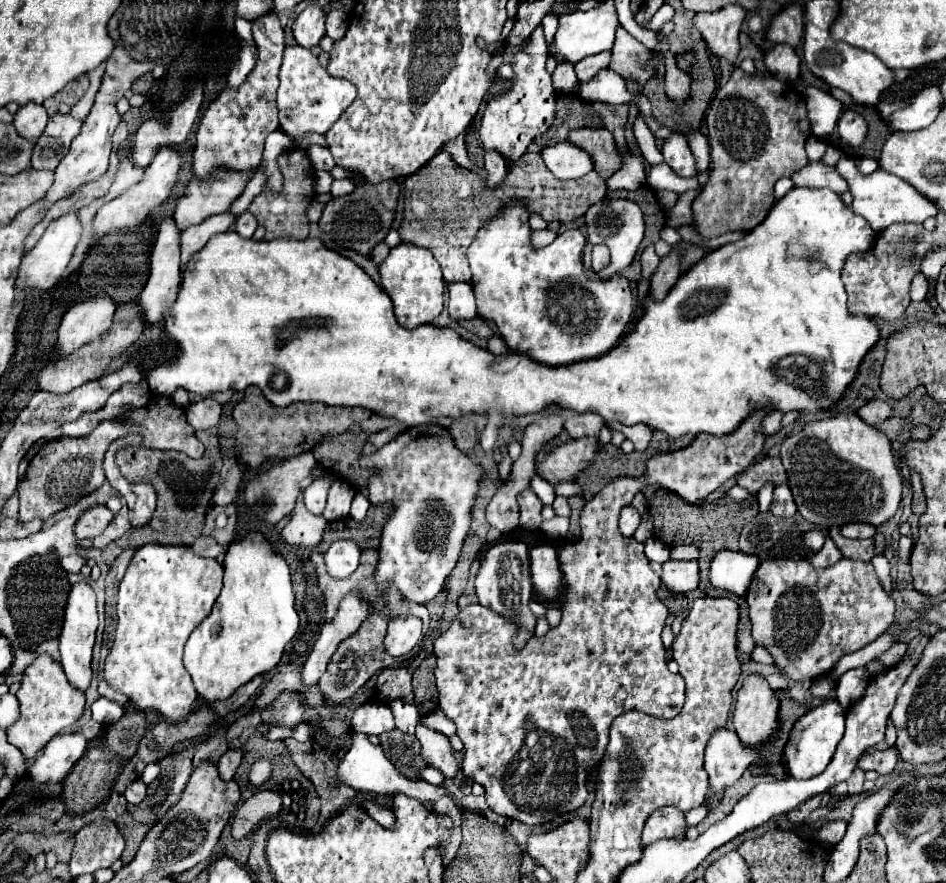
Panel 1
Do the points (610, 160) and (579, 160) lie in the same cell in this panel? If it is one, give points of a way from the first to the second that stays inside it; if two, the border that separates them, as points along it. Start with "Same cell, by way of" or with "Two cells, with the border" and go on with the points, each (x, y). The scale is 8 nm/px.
Two cells, with the border (567, 140), (590, 154), (593, 170)

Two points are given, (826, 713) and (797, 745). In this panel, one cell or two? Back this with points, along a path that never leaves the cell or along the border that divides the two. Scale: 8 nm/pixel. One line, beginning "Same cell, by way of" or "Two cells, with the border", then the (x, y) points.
Same cell, by way of (814, 729)

